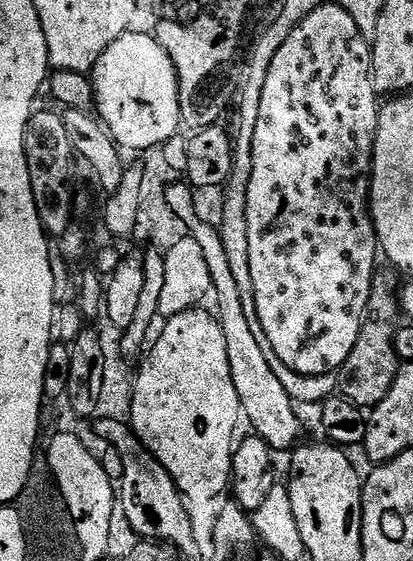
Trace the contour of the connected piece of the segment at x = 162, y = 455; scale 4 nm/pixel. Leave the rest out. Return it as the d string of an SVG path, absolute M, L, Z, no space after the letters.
M193 308L167 319L165 335L159 337L155 351L147 355L144 367L135 375L132 394L132 431L144 442L144 447L166 468L177 488L189 503L211 503L219 499L232 480L232 455L236 425L242 422L238 392L227 359L226 339L215 313Z

